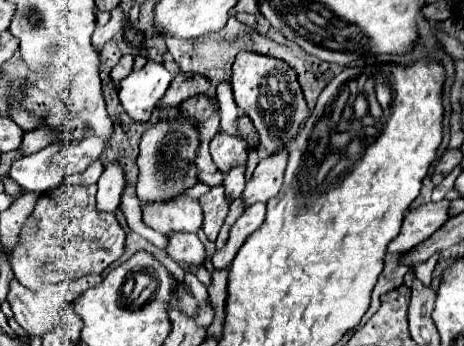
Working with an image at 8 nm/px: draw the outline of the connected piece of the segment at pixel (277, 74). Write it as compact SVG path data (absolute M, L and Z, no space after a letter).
M239 52L233 64L231 86L237 106L245 116L251 118L267 154L279 150L283 144L289 144L309 114L295 70L285 60L273 58L269 54Z

